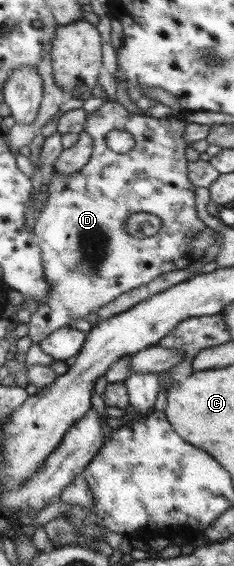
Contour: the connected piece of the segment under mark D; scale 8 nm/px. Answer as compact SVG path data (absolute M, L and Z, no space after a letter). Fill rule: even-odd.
M107 99L95 111L89 112L87 118L91 121L90 130L94 143L91 156L87 159L87 163L85 163L78 172L73 172L72 174L59 174L54 172L52 174L49 187L47 187L47 193L49 195L47 195L43 207L37 211L37 216L34 216L34 226L31 231L36 238L37 246L40 248L43 278L45 278L45 282L47 282L49 289L47 289L47 297L37 305L35 312L33 312L33 314L29 316L28 321L25 322L28 330L27 336L29 337L31 344L39 344L41 340L46 336L49 336L51 332L58 328L73 325L73 321L77 320L77 318L85 318L93 308L99 309L101 306L105 306L107 302L115 300L115 298L117 298L119 294L123 294L123 292L133 290L133 288L137 288L138 286L141 286L141 284L146 285L147 282L151 282L153 278L157 278L157 276L165 274L165 272L181 270L182 268L189 266L189 264L195 262L198 258L201 258L205 250L207 250L211 244L215 244L213 229L207 227L195 213L195 205L193 203L193 200L195 200L194 190L186 176L186 165L188 162L185 156L185 149L188 145L187 142L183 140L183 129L185 129L183 121L173 116L167 116L165 118L149 118L149 116L143 114L137 115L129 113L121 104L117 103L116 100ZM111 130L125 130L127 134L131 134L131 136L133 136L133 142L135 142L133 143L131 150L123 154L117 154L111 151L111 149L107 147L107 144L105 144L105 141L103 141L105 134L111 132ZM137 212L145 212L159 217L159 219L161 219L161 228L159 228L153 236L141 239L131 237L131 235L123 229L123 222L125 222L127 216L137 214Z

